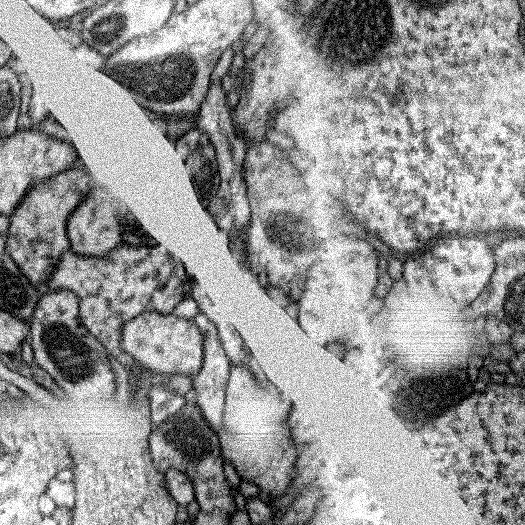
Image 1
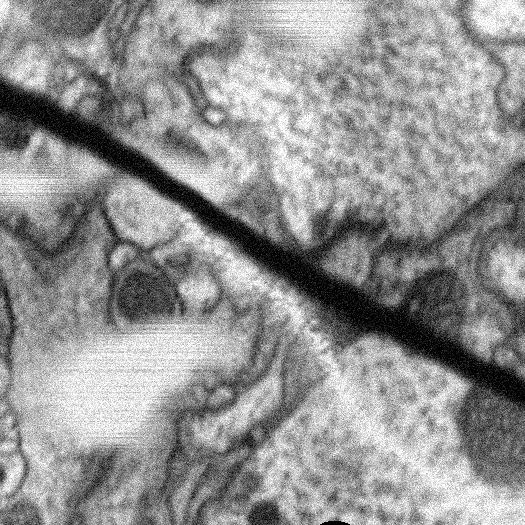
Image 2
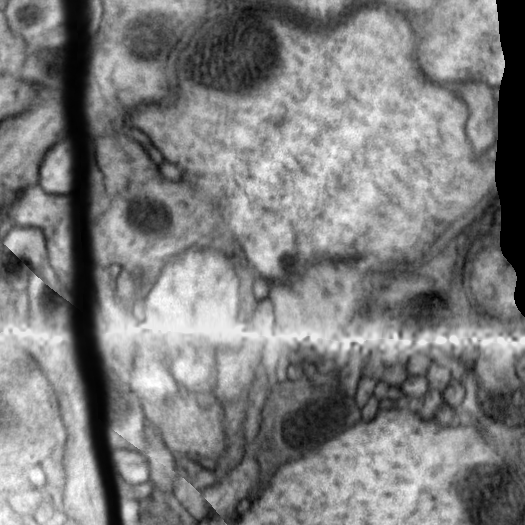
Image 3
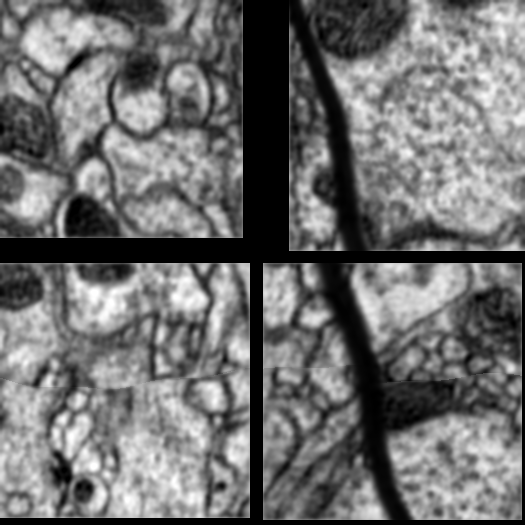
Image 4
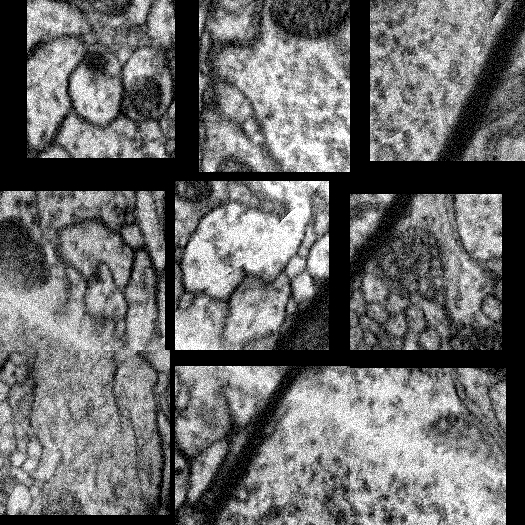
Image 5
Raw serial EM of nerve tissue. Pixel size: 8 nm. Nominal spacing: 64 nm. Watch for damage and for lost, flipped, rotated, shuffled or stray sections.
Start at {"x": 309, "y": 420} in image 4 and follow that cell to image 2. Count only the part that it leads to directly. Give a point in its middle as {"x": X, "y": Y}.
{"x": 221, "y": 397}

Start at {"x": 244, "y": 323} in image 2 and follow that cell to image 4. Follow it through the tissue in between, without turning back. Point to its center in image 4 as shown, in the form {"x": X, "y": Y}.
{"x": 280, "y": 353}

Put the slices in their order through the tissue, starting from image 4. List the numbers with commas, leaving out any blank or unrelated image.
4, 5, 1, 3, 2

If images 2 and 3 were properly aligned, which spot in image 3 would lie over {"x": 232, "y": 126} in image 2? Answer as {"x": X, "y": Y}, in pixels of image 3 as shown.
{"x": 192, "y": 179}

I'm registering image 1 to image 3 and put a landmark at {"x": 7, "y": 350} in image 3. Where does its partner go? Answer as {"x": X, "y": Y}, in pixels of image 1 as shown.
{"x": 0, "y": 389}

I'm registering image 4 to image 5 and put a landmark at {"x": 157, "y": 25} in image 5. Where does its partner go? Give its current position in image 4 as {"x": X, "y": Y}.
{"x": 195, "y": 37}

